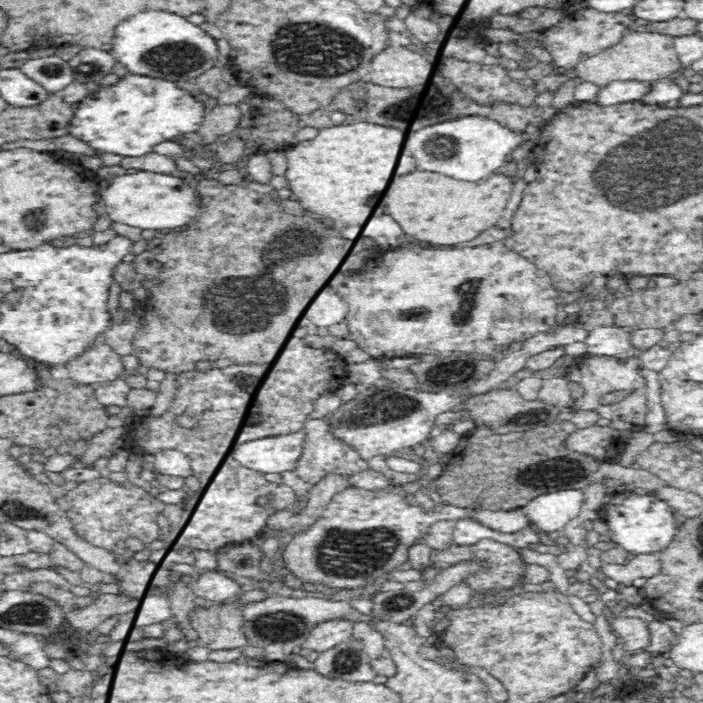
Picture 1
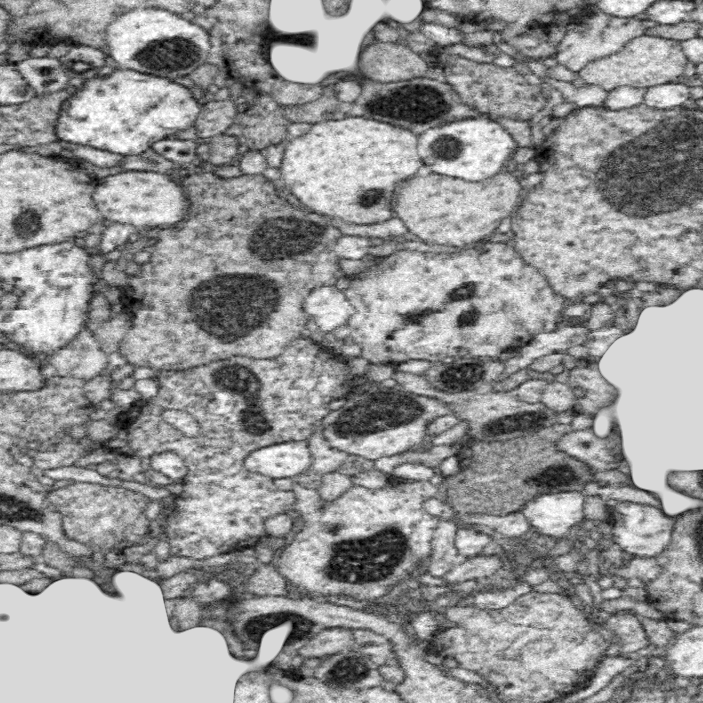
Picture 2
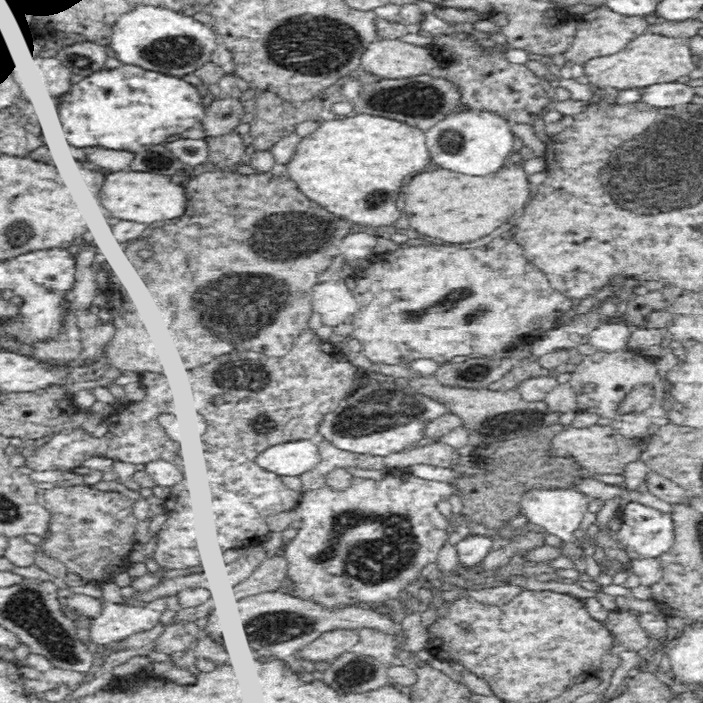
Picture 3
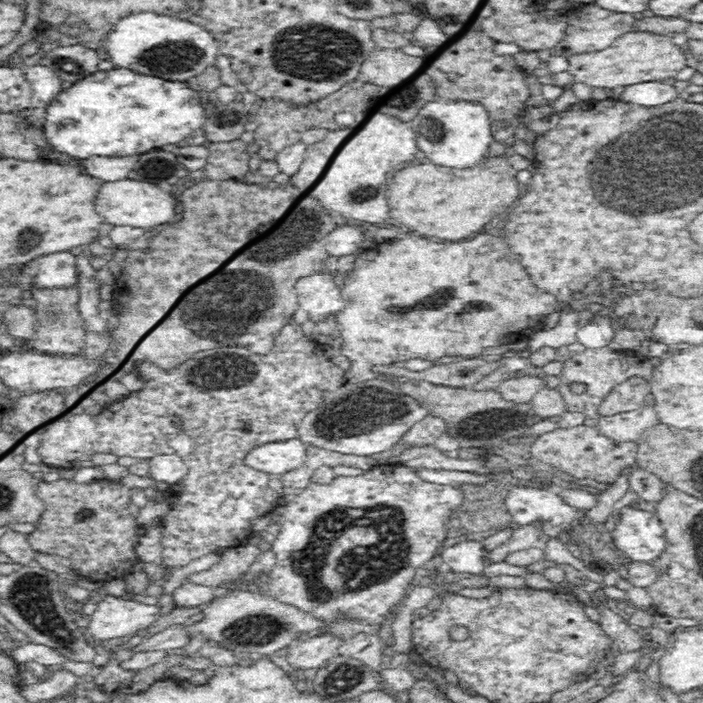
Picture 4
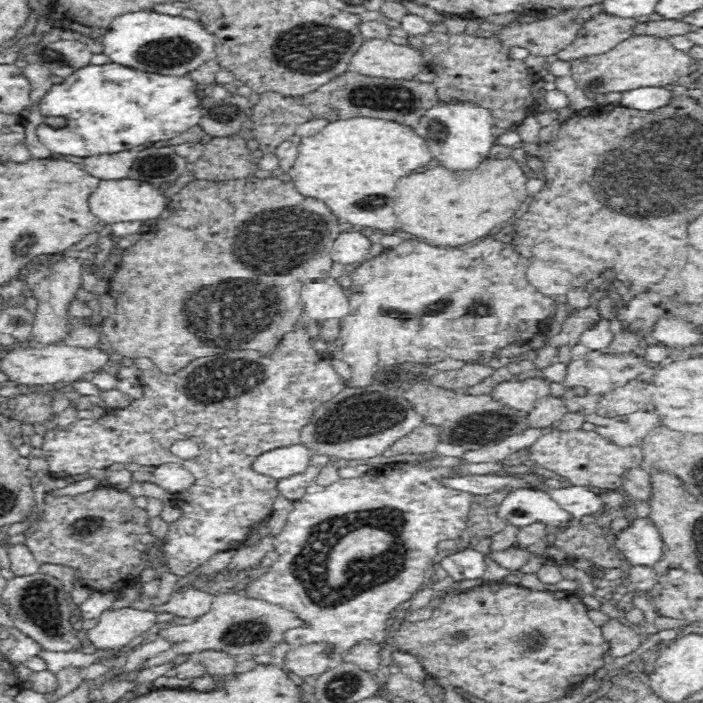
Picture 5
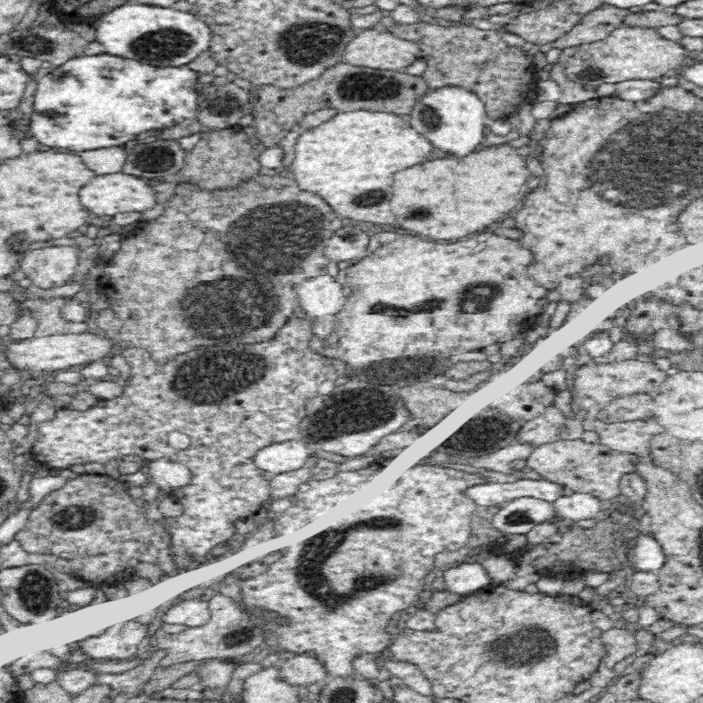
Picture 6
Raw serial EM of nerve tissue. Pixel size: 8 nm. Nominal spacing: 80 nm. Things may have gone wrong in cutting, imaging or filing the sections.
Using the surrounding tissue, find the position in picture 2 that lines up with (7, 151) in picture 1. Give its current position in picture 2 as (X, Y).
(3, 149)

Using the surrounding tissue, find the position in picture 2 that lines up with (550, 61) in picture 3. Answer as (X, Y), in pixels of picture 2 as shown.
(543, 64)

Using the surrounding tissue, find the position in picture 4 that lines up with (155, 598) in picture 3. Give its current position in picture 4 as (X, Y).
(159, 591)

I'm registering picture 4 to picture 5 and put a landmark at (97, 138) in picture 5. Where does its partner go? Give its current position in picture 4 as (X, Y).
(101, 142)

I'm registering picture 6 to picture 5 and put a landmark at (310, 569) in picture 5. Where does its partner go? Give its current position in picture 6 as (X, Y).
(312, 573)

